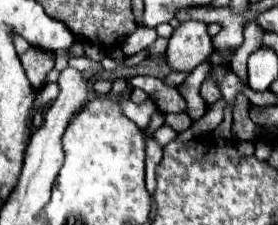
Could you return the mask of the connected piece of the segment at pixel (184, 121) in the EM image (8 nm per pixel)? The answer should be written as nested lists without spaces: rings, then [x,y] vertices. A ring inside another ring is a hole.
[[[180,112],[180,114],[168,114],[164,124],[170,126],[174,132],[186,132],[192,126],[192,120],[186,112]]]

